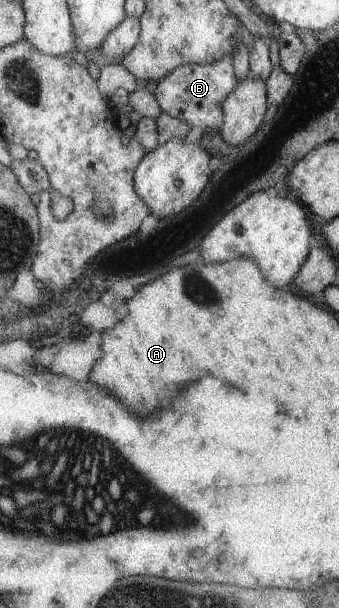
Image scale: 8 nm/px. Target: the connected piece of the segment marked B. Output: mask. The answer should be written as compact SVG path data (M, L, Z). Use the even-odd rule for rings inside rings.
M226 54L219 62L186 64L175 67L164 79L156 83L153 95L162 112L186 121L188 125L204 127L204 133L218 131L224 117L222 105L236 85L231 57Z

